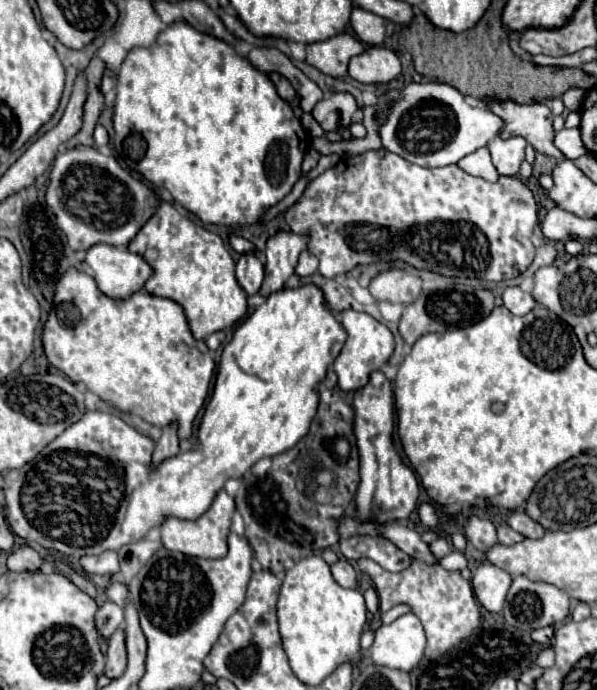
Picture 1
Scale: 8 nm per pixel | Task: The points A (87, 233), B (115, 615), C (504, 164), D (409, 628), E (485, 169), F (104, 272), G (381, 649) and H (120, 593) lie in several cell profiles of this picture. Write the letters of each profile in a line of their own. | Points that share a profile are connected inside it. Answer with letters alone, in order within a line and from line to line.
A
B
C
D G
E
F
H

